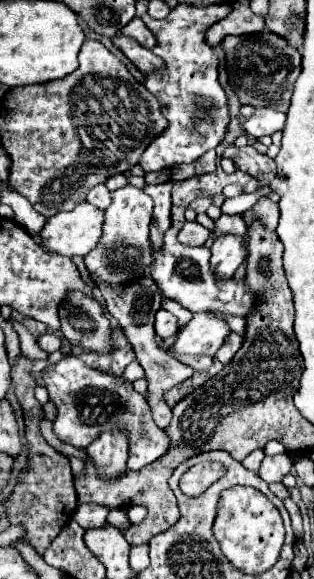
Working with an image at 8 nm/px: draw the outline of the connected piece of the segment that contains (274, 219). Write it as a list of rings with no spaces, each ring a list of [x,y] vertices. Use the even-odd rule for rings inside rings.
[[[262,197],[250,211],[244,213],[244,221],[250,225],[254,219],[260,219],[260,221],[264,221],[264,225],[266,225],[268,229],[276,229],[276,225],[278,225],[278,215],[280,215],[278,205],[272,203],[268,197]]]

